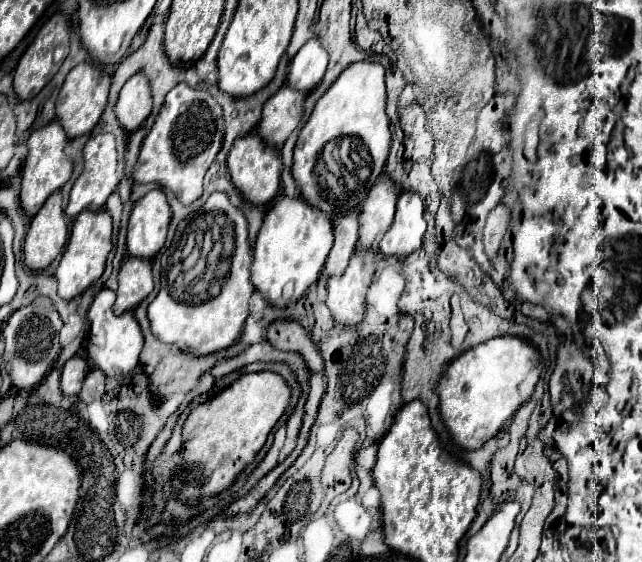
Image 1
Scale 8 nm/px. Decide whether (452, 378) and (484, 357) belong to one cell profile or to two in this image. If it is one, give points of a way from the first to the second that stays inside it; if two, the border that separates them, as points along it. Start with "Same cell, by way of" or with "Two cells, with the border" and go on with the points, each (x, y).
Same cell, by way of (470, 373)

